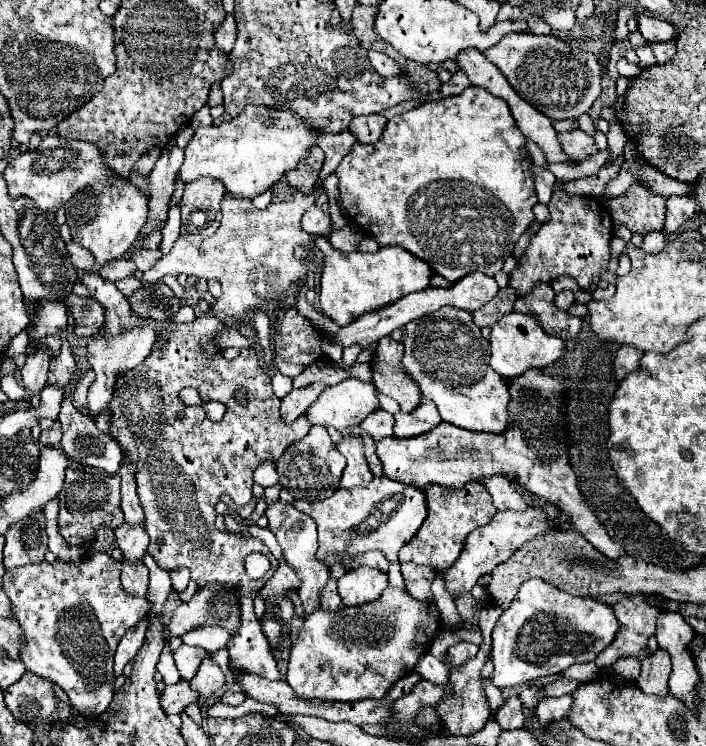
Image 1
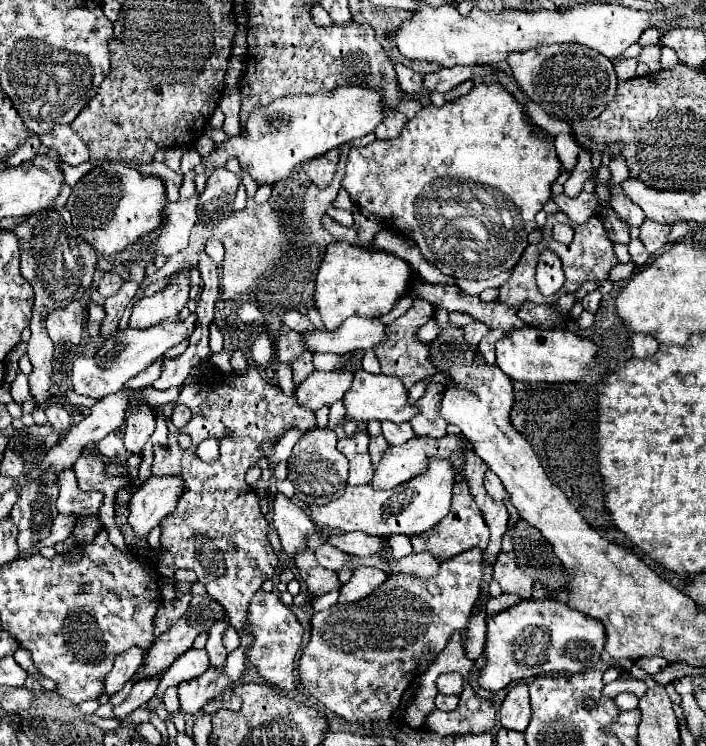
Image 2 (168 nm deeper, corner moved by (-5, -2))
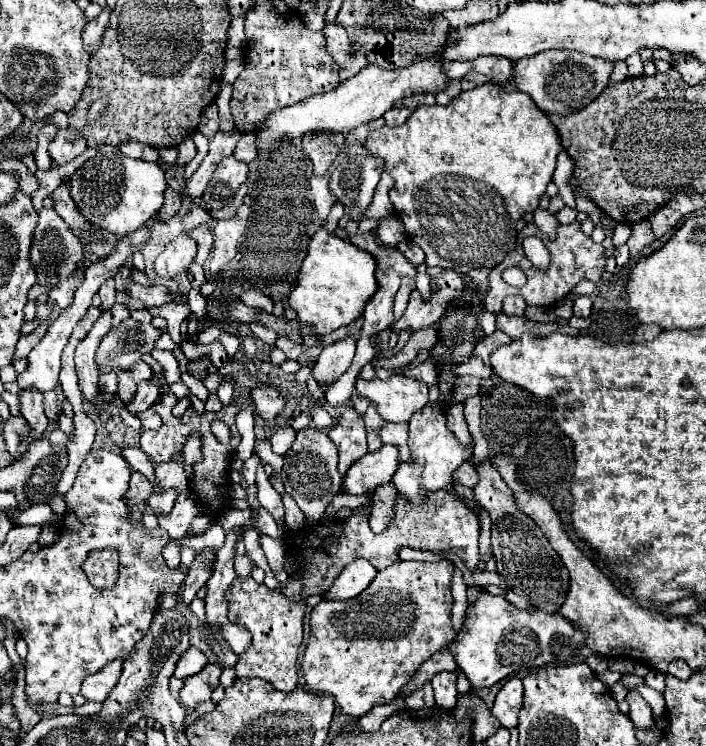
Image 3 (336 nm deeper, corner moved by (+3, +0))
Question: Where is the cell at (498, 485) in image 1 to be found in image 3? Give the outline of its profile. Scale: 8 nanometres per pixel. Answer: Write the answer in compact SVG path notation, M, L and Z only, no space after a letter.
M464 461L464 463L452 473L452 479L454 479L454 483L460 483L460 485L464 485L464 487L474 487L474 485L478 483L478 475L476 475L476 471L474 471L474 467L472 467L470 461Z

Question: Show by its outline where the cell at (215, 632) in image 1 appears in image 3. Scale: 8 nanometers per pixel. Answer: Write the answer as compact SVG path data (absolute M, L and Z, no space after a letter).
M228 621L228 623L222 627L222 631L224 631L224 637L226 637L226 641L228 641L228 645L232 647L234 653L240 655L240 653L244 653L246 647L250 645L250 633L246 631L246 627L240 627L240 625Z

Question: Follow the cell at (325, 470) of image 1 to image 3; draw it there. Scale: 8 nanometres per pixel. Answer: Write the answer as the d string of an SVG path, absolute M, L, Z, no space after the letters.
M306 427L304 431L296 433L296 441L284 455L284 467L282 467L282 481L288 495L294 497L300 511L306 515L306 521L318 523L324 515L328 503L336 493L340 493L342 477L338 475L338 451L336 445L330 441L330 437L320 431Z

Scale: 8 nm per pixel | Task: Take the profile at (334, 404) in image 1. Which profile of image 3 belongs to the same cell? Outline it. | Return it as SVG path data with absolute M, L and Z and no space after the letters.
M392 375L386 381L358 379L356 389L360 395L376 403L382 419L392 423L408 423L408 419L428 403L426 383L406 375Z

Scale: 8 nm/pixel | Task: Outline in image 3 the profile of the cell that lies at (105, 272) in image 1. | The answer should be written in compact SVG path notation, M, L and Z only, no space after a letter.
M114 279L104 281L104 285L98 291L100 299L102 299L102 309L112 309L112 305L116 303L116 287L114 287Z

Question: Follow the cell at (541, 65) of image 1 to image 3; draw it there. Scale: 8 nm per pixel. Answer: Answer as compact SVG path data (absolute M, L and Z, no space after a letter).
M544 51L514 65L516 89L528 93L532 101L548 115L570 115L592 103L608 85L614 65L604 59L592 59L578 51Z

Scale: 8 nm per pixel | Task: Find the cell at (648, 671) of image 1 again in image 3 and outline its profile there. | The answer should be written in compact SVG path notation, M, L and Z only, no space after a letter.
M634 691L626 695L626 701L630 705L630 719L638 729L648 729L652 725L652 711L650 705Z

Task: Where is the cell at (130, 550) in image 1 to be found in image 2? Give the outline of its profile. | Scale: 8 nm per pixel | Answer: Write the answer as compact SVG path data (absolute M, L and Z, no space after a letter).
M150 477L144 487L134 493L128 505L128 525L138 539L146 539L160 519L174 511L180 493L180 477Z

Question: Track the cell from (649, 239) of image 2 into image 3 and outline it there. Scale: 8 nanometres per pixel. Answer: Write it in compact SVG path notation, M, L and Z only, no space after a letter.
M648 219L640 221L640 223L632 223L632 235L628 239L628 247L630 247L630 255L638 255L646 245L650 245L654 241L654 235L652 235L652 229L650 229L650 223Z

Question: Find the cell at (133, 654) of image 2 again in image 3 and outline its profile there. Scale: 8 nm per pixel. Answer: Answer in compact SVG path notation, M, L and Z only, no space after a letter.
M112 661L100 673L90 675L88 679L84 679L82 691L80 691L82 697L86 701L102 703L108 697L108 693L112 691L112 687L116 685L116 681L120 677L120 671L122 671L122 661Z

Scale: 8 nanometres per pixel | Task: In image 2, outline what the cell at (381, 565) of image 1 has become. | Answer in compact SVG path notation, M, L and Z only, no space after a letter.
M330 543L320 545L320 547L318 547L314 553L316 553L318 563L320 563L322 567L332 569L332 571L340 571L342 567L348 567L348 563L352 561L348 553L344 553L344 551L340 551L340 549L332 547Z

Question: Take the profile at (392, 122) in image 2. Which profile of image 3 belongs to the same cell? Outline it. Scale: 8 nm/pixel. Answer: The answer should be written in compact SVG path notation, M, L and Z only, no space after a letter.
M394 107L394 109L390 109L386 115L384 115L384 119L386 119L386 125L388 127L398 127L398 125L402 125L408 117L410 117L410 109L408 107Z

